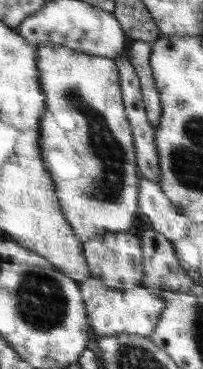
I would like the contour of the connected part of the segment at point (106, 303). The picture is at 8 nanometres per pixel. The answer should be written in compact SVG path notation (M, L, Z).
M93 277L79 283L82 297L85 298L86 311L90 315L90 325L94 327L94 334L101 337L122 333L149 336L154 333L162 310L166 308L164 299L158 293L146 288L144 282L134 289L124 289L123 291L105 288L100 279Z

